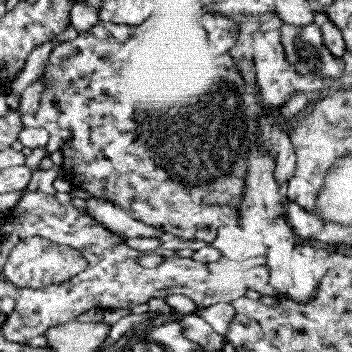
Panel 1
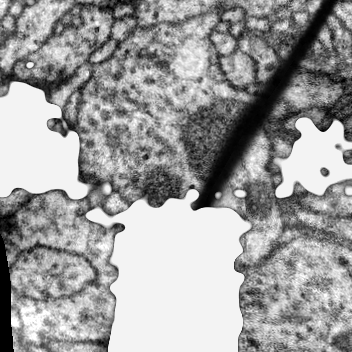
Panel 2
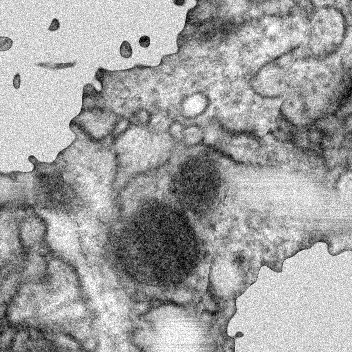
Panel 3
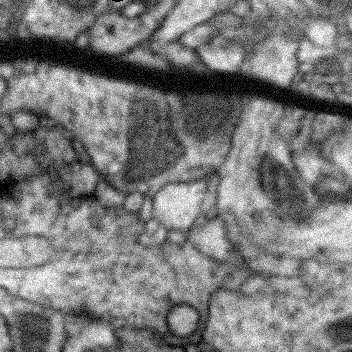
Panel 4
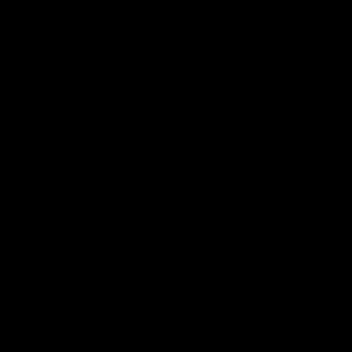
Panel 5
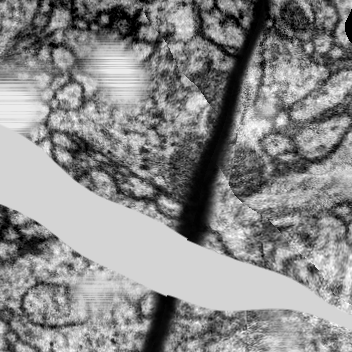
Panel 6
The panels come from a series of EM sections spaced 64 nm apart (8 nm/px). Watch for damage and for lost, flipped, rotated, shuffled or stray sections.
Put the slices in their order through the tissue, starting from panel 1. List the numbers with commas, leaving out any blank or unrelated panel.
1, 2, 3, 6, 4

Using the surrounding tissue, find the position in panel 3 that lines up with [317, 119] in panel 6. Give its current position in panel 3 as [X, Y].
[0, 265]

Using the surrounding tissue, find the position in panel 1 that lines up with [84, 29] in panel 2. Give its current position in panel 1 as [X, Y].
[39, 13]

